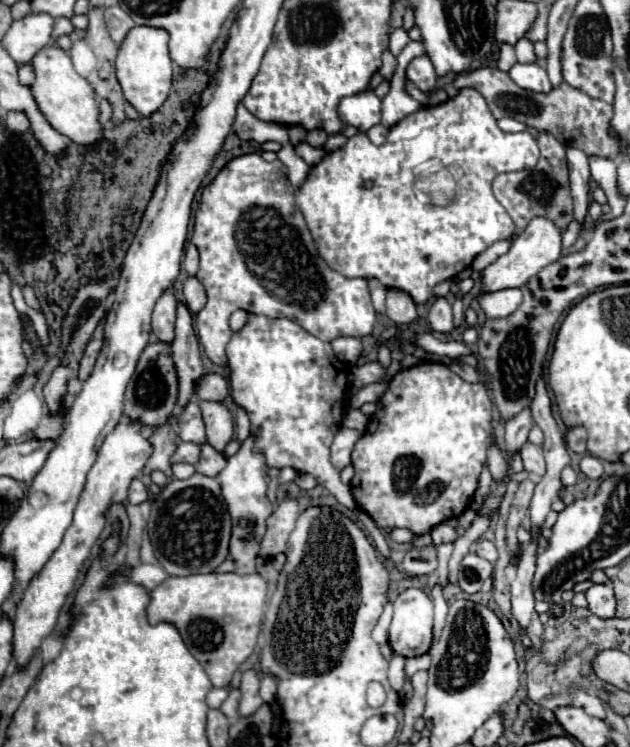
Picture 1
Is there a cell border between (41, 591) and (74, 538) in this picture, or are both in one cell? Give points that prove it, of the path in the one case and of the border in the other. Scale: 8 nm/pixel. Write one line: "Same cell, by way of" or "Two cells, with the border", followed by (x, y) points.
Same cell, by way of (43, 591), (65, 564)

